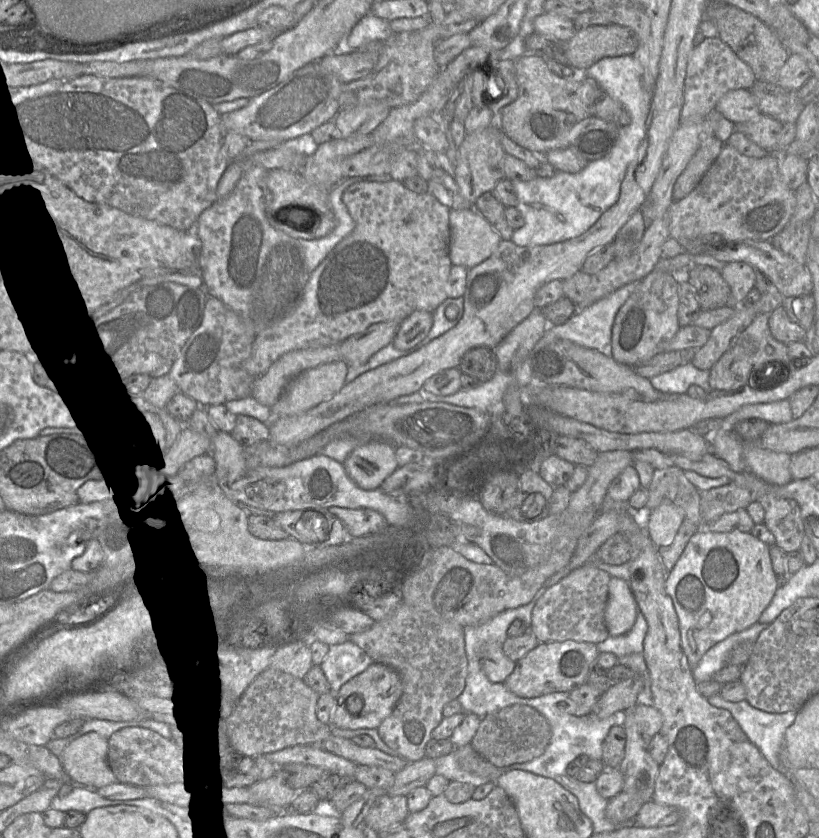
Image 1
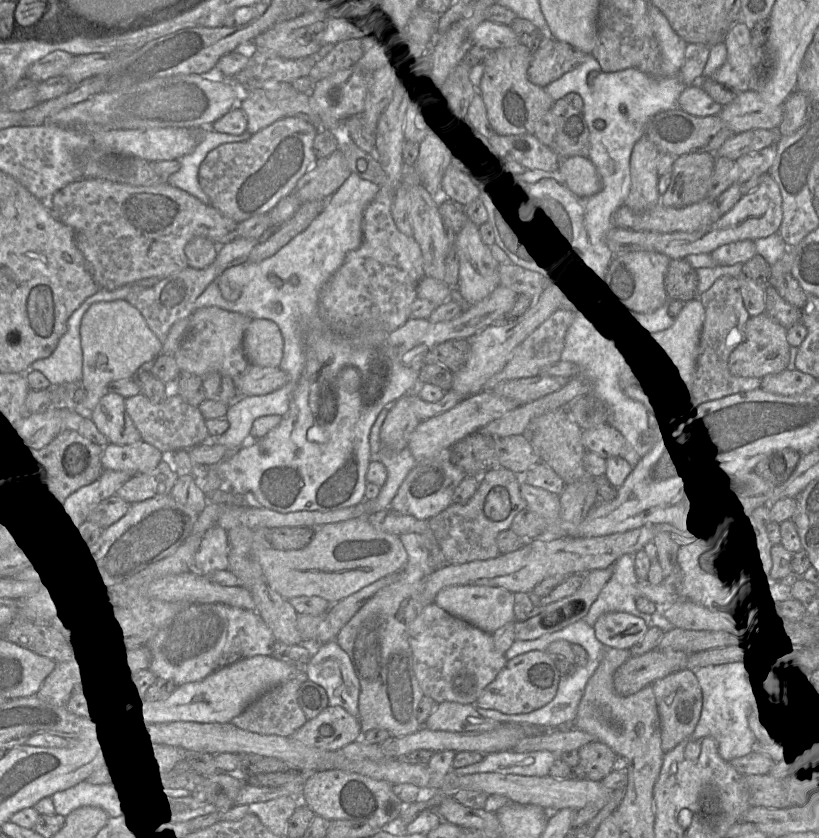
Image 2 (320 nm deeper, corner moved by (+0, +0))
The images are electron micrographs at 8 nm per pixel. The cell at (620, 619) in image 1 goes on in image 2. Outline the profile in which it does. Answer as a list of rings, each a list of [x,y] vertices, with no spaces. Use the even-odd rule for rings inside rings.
[[[607,612],[594,624],[595,635],[605,646],[630,649],[651,627],[650,614],[636,616],[627,612]]]

